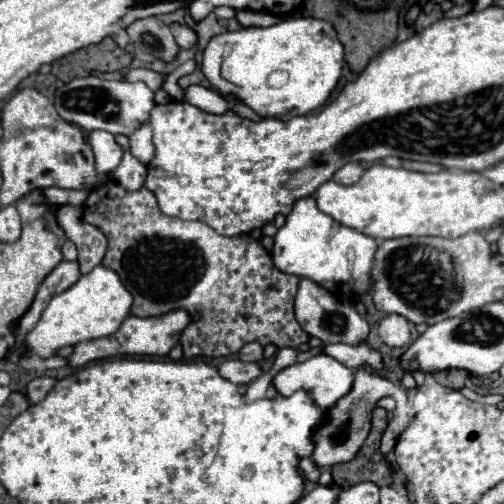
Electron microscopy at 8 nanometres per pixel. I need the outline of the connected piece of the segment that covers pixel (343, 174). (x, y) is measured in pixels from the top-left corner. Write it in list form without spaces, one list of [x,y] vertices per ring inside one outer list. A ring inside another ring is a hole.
[[[349,162],[341,170],[335,172],[333,182],[343,184],[343,186],[351,186],[351,184],[355,184],[361,178],[361,174],[363,174],[363,168],[359,164],[355,164],[355,162]]]

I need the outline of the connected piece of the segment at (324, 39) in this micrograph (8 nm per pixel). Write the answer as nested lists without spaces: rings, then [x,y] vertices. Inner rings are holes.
[[[289,18],[267,28],[225,32],[207,44],[201,70],[227,98],[239,98],[263,118],[291,120],[321,108],[342,75],[343,44],[327,20]]]

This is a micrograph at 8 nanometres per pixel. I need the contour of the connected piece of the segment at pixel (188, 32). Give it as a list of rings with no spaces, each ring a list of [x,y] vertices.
[[[171,24],[169,26],[173,36],[175,36],[175,42],[181,46],[181,48],[193,48],[195,42],[197,42],[197,34],[193,32],[193,28],[189,28],[187,24]]]

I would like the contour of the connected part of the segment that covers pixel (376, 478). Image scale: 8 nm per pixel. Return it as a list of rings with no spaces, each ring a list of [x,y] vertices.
[[[367,440],[361,446],[361,452],[351,462],[337,464],[331,468],[333,480],[341,488],[351,488],[359,482],[373,482],[377,486],[391,484],[391,468],[383,454],[379,452],[379,440]]]

